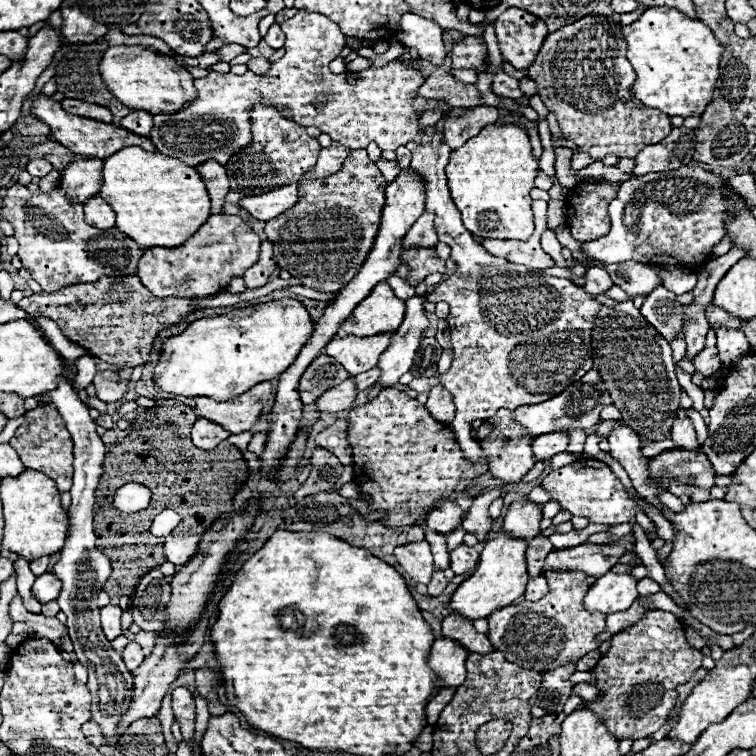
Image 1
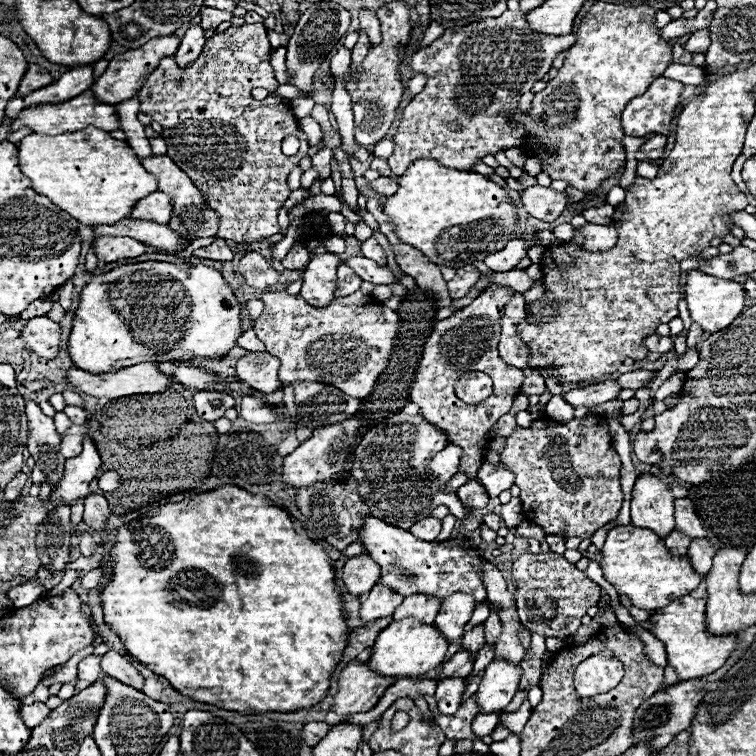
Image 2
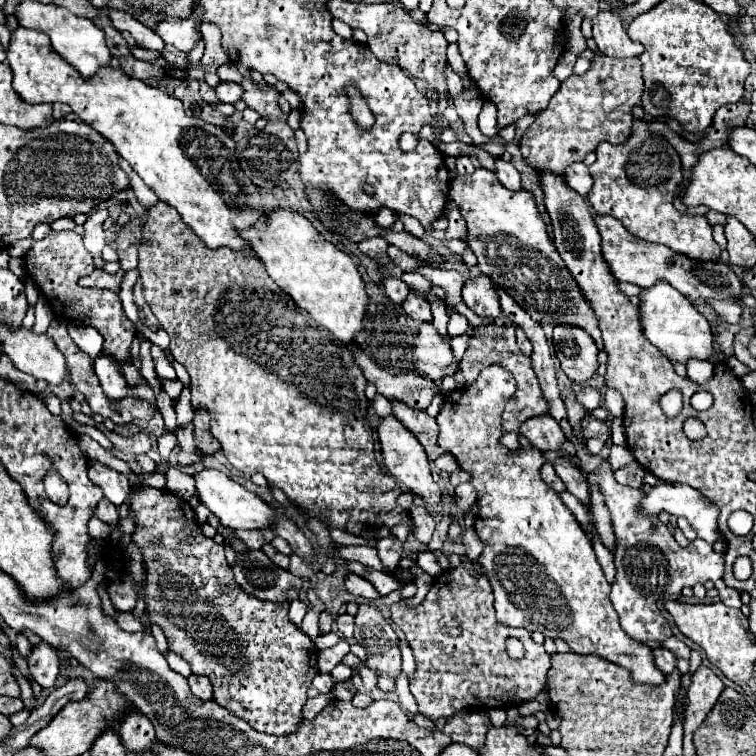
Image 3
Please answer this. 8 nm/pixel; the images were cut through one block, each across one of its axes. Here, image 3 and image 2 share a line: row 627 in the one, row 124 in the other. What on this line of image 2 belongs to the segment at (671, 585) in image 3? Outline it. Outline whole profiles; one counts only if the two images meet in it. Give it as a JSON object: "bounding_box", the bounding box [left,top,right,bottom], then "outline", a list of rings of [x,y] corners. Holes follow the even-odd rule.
{"bounding_box":[622,76,684,136],"outline":[[[660,76],[650,84],[650,88],[632,98],[622,110],[622,130],[626,136],[646,136],[646,134],[668,134],[670,120],[680,106],[680,94],[684,84]]]}

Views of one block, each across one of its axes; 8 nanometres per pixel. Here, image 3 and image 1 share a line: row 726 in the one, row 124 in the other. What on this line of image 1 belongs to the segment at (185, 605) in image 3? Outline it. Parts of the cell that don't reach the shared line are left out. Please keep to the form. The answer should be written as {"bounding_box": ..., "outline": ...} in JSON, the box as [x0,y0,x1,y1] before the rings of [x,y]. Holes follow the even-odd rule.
{"bounding_box":[226,106,320,196],"outline":[[[256,106],[252,112],[252,144],[246,146],[242,152],[234,154],[226,164],[230,190],[246,190],[248,196],[258,196],[262,192],[272,190],[280,184],[290,184],[292,180],[304,176],[318,160],[320,144],[316,138],[306,134],[304,126],[290,122],[280,116],[280,112],[272,106]]]}

